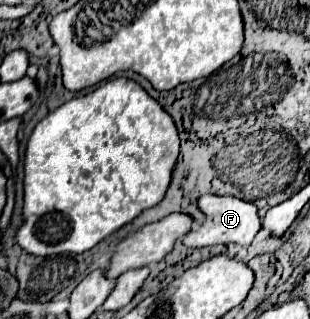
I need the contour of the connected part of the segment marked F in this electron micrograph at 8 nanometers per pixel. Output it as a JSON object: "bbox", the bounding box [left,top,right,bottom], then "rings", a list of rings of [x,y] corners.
{"bbox":[182,195,260,247],"rings":[[[204,195],[198,205],[206,205],[206,223],[202,223],[200,227],[192,229],[190,235],[186,235],[182,239],[182,243],[186,247],[212,247],[212,245],[228,245],[228,243],[236,243],[236,245],[248,245],[254,235],[260,231],[260,217],[256,213],[254,203],[250,201],[242,201],[236,197],[218,197],[218,195]]]}

